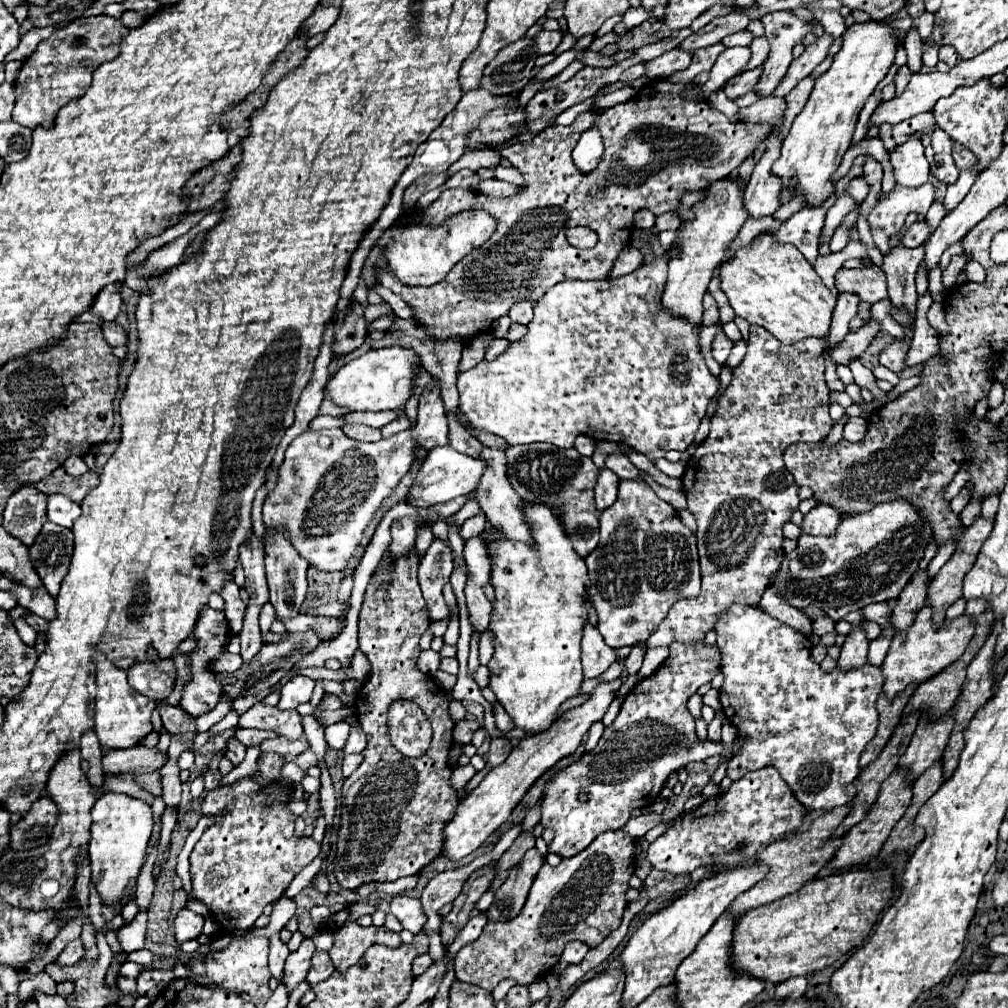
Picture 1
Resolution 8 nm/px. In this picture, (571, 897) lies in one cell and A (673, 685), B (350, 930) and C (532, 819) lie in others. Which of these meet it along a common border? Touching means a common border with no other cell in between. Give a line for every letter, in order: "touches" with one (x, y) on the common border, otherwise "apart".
A: touches (591, 842)
B: apart
C: apart

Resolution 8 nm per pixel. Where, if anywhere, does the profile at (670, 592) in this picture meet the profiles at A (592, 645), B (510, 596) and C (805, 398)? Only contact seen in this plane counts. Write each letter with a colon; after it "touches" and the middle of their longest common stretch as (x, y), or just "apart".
A: touches (604, 639)
B: touches (587, 578)
C: touches (683, 598)

